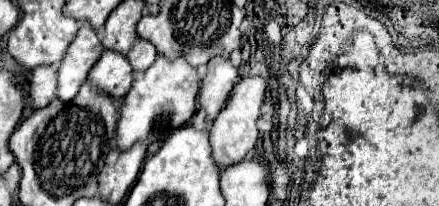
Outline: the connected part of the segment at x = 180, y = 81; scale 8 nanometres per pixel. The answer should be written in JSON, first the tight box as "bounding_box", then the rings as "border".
{"bounding_box":[117,54,201,150],"border":[[[159,54],[145,72],[135,76],[131,90],[125,96],[125,106],[121,108],[121,116],[117,122],[119,150],[131,148],[137,140],[145,144],[165,142],[173,130],[183,126],[195,114],[199,82],[201,80],[197,68],[193,68],[185,58],[169,60],[167,56]]]}

